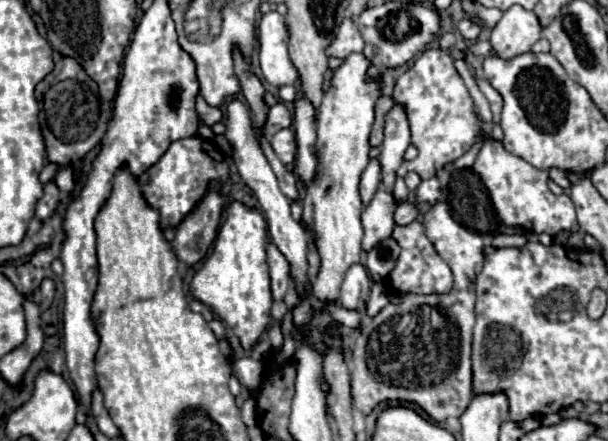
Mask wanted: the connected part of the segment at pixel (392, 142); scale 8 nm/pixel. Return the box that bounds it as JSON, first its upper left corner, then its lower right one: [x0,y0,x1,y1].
[378,106,410,192]

